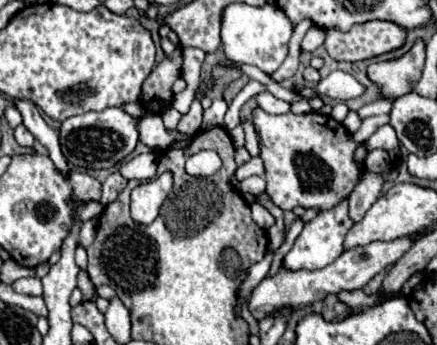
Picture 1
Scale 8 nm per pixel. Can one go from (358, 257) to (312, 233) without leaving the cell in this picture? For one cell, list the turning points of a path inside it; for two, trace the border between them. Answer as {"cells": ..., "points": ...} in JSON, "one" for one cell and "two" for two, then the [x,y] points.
{"cells":"two","points":[[281,266],[288,271],[323,269],[338,259],[345,250]]}

